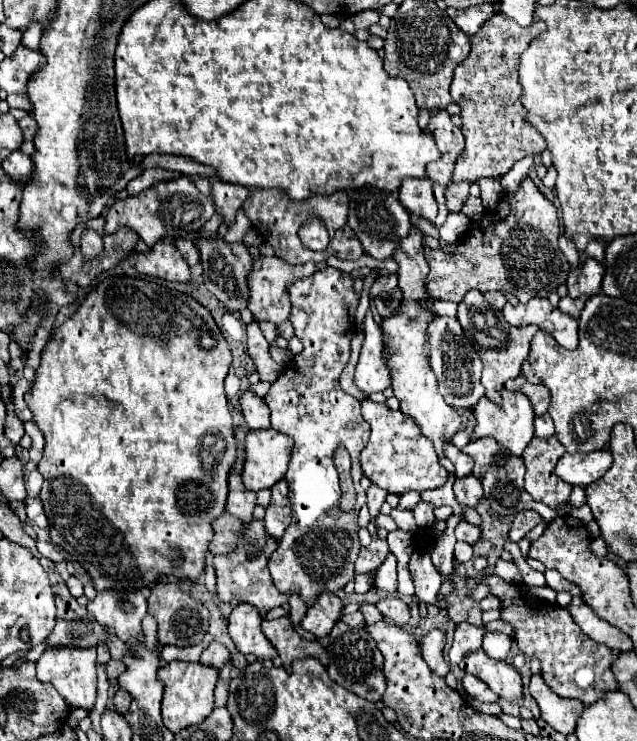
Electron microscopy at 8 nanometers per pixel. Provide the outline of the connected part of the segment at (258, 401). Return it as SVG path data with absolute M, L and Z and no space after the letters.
M246 389L240 395L240 407L250 429L268 429L270 427L270 409L266 401Z

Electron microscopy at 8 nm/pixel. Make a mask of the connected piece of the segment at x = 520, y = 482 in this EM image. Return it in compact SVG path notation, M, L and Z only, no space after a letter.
M482 437L476 441L470 441L466 447L462 447L464 453L468 453L474 459L474 469L472 475L480 479L480 483L484 485L484 497L488 501L504 501L504 513L508 513L512 509L514 513L520 513L524 509L534 509L538 511L546 523L550 523L556 515L560 515L556 509L546 507L544 503L534 503L532 497L526 493L524 489L524 473L526 473L526 465L522 457L512 455L506 447L500 447L494 439L490 437Z

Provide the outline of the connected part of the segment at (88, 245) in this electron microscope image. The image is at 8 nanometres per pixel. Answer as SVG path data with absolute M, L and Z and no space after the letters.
M84 229L80 247L82 247L82 255L86 259L94 259L94 257L98 257L98 253L102 253L102 237L92 229Z

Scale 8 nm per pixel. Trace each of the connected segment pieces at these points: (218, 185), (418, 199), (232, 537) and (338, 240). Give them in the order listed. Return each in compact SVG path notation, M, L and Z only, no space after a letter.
M214 181L212 183L212 201L216 203L216 211L222 215L228 225L234 221L236 209L248 199L250 189L244 185L234 185L226 181Z
M428 177L404 179L398 189L398 201L412 213L434 221L438 215L438 205L434 197L434 183Z
M228 513L220 515L214 519L212 529L214 529L214 537L210 541L210 553L228 553L234 549L234 545L238 543L238 537L242 533L244 523L238 521L236 517L230 517Z
M344 225L342 229L338 229L334 233L328 249L338 259L360 259L364 255L364 249L362 249L362 245L350 225Z

